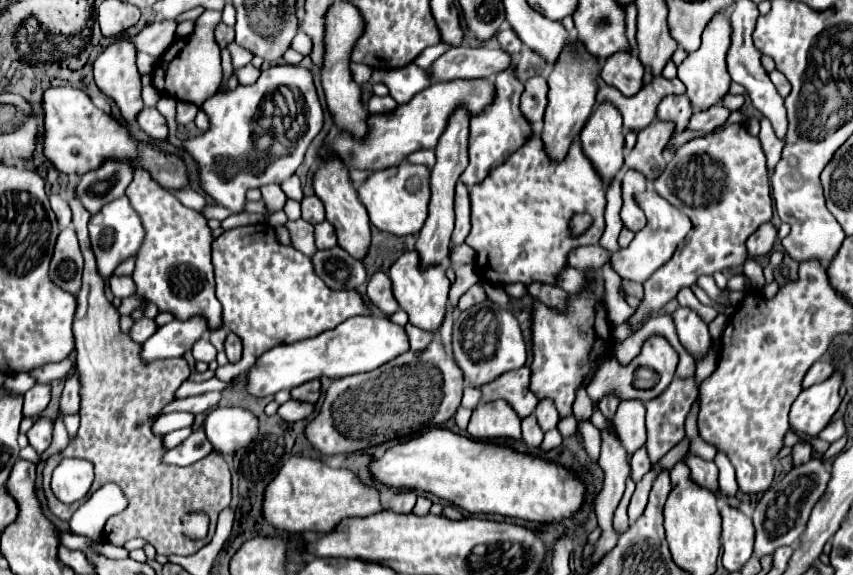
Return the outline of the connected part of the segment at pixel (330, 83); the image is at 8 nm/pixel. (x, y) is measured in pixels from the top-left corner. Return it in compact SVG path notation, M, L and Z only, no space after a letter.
M334 3L326 15L326 55L324 55L324 67L322 67L322 85L324 85L324 93L326 93L326 103L328 109L334 117L334 123L338 129L350 131L352 135L356 135L356 139L362 139L368 133L368 111L362 107L362 99L360 99L360 87L354 83L352 73L350 73L350 51L356 43L356 39L360 37L360 31L364 31L364 21L360 19L360 13L356 11L356 7L352 7L350 3Z

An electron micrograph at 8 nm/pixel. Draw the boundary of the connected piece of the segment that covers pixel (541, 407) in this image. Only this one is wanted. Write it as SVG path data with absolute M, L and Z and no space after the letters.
M544 399L544 403L538 401L538 407L534 411L536 421L540 425L540 429L546 433L550 429L554 429L558 425L558 415L556 415L556 407L552 407L552 403L548 403L548 399Z

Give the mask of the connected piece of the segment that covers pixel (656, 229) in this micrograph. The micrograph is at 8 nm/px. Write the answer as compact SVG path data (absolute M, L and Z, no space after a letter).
M648 187L636 199L640 201L640 207L646 213L648 225L642 231L636 233L636 237L632 239L632 243L626 249L622 249L622 251L618 251L618 253L612 255L612 265L614 265L614 269L618 271L618 275L622 279L632 279L632 281L644 283L644 279L648 279L656 269L660 269L664 263L668 263L672 259L676 247L688 235L692 223L690 223L690 219L680 209L672 207L652 187Z

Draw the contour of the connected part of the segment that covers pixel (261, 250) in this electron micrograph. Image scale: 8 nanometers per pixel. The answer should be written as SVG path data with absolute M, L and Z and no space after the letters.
M264 223L236 227L216 237L212 243L212 263L216 273L216 297L222 303L222 321L226 329L230 329L242 339L246 353L266 351L272 349L274 345L286 345L306 337L316 337L328 329L334 329L336 325L354 315L372 315L372 309L356 289L352 291L330 289L314 273L310 257L302 255L290 245L278 243L274 227Z

